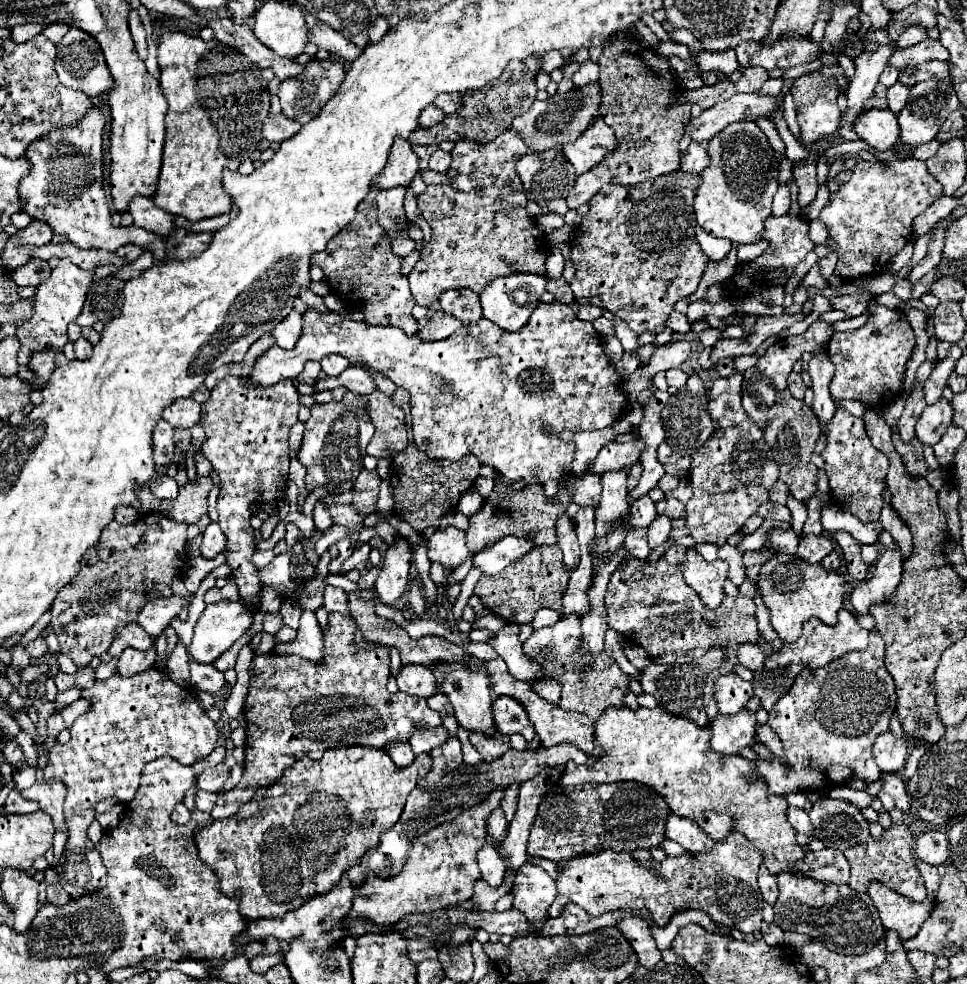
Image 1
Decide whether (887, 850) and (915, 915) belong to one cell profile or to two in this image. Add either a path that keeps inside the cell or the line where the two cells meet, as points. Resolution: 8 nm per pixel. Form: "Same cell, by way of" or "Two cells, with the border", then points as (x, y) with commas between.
Two cells, with the border (866, 892), (868, 886), (876, 881), (899, 892), (902, 896), (911, 898), (914, 902), (924, 902), (927, 898)

